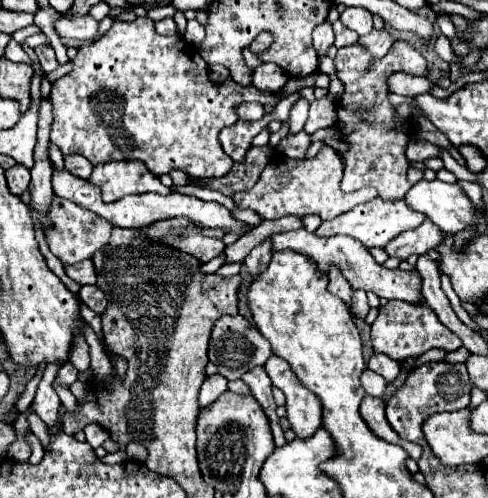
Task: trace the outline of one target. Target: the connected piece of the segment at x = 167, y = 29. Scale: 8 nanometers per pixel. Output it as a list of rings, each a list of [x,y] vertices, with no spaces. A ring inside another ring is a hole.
[[[173,18],[159,20],[159,22],[155,24],[155,30],[157,30],[159,34],[165,34],[165,36],[177,36],[177,34],[179,34],[179,30],[177,30],[177,26],[175,26],[175,20],[173,20]]]

